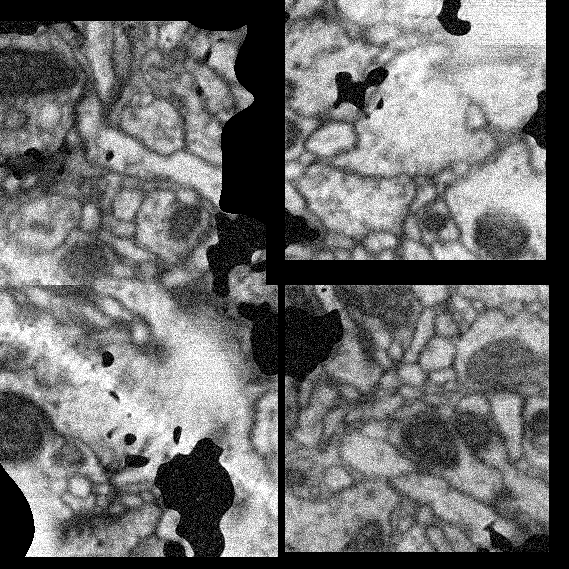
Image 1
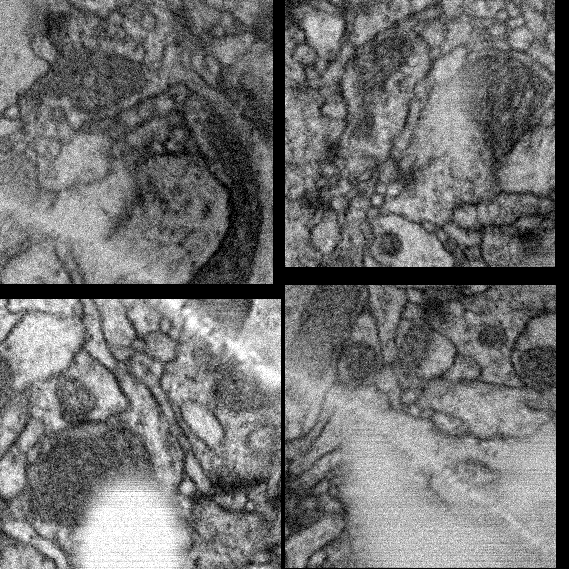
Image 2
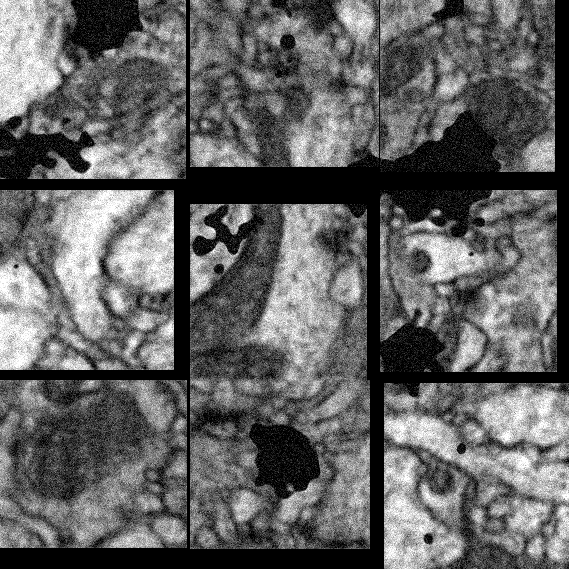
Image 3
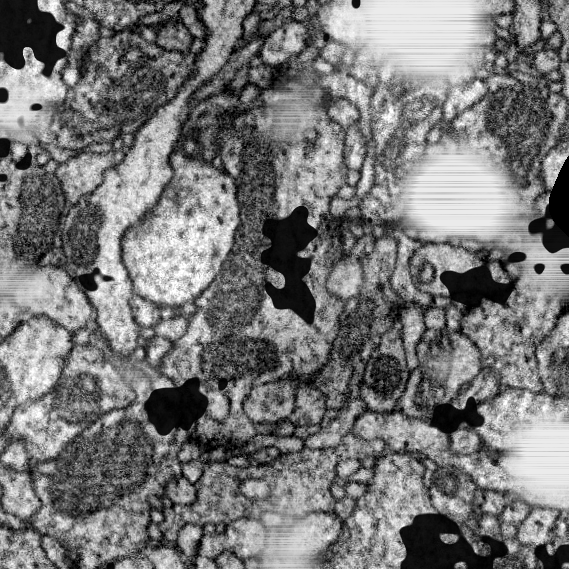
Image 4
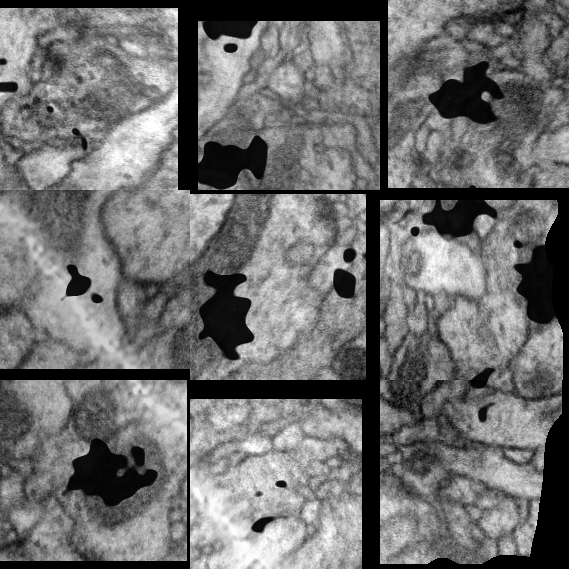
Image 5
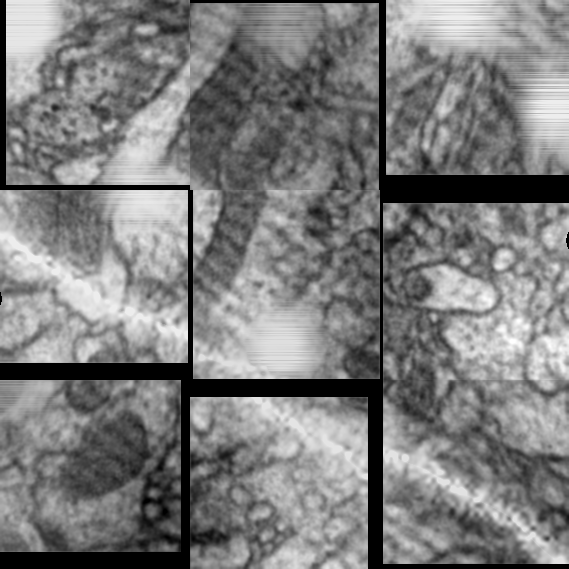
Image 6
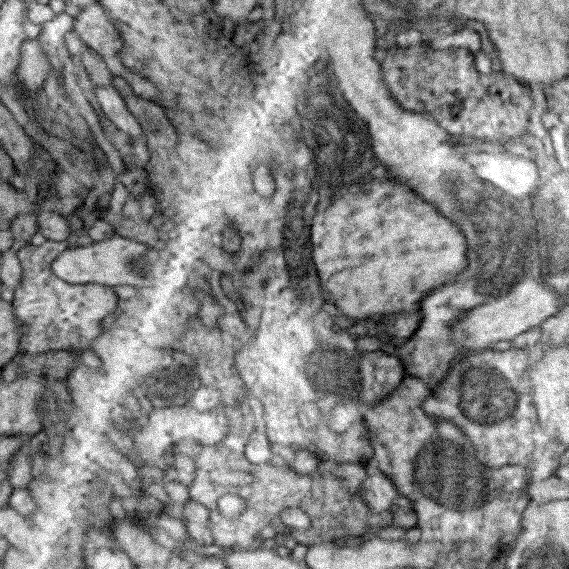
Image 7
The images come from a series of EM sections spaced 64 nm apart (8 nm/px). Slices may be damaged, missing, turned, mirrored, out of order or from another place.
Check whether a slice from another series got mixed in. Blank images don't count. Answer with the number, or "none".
1

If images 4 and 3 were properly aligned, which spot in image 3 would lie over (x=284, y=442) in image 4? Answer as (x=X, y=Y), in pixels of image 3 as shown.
(x=277, y=414)

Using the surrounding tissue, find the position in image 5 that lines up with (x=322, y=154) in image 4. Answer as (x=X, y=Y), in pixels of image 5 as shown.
(x=332, y=163)

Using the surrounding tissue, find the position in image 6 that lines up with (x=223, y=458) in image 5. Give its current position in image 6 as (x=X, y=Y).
(x=245, y=460)

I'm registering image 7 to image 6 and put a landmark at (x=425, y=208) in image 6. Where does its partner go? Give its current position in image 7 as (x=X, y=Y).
(x=142, y=185)

